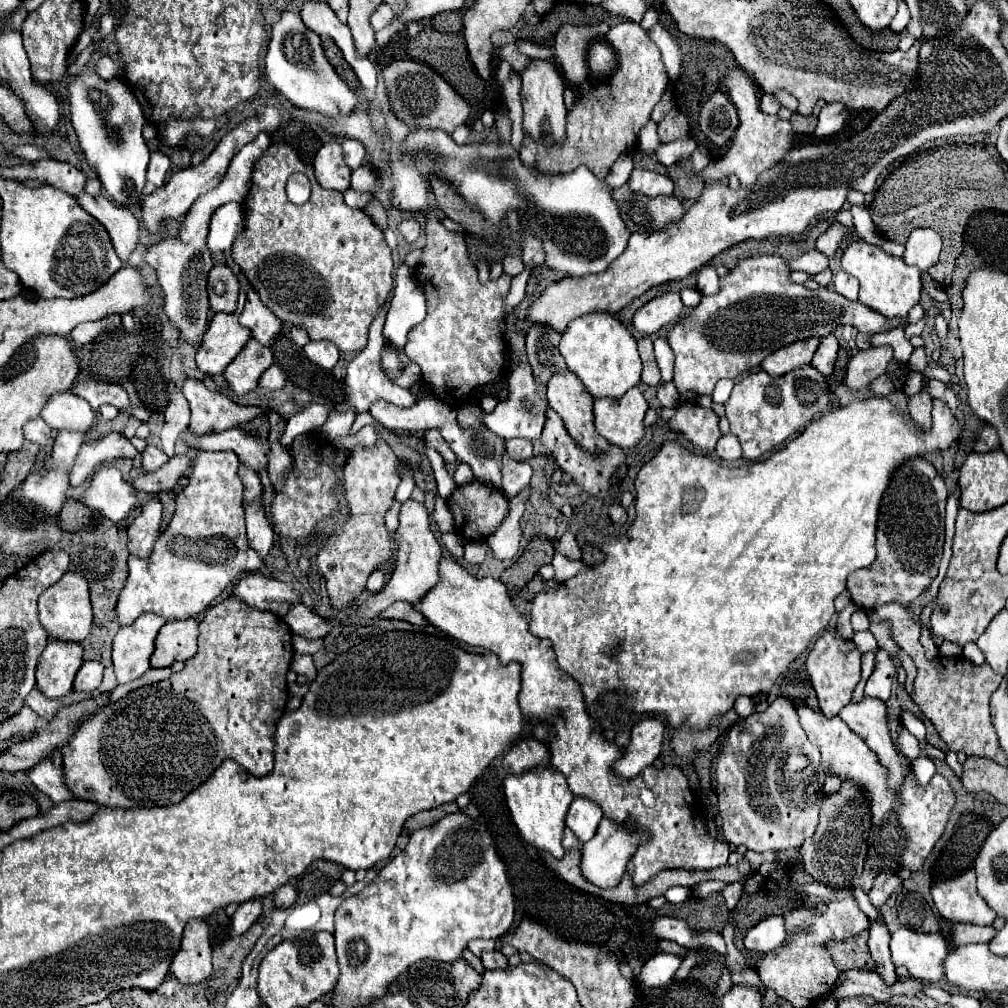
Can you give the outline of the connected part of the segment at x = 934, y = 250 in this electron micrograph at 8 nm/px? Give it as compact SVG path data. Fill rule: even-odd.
M923 228L919 232L911 232L905 244L903 260L911 266L917 266L921 272L925 272L931 268L931 264L937 262L939 252L941 252L939 234L931 228Z

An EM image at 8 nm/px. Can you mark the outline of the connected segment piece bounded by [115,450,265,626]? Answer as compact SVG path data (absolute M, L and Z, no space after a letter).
M199 452L191 472L189 484L177 494L177 510L167 530L157 538L149 558L141 560L129 556L129 576L119 592L115 606L121 626L133 624L141 614L153 612L167 620L185 620L201 614L225 588L235 584L243 574L253 572L265 564L265 560L249 548L245 538L245 512L243 512L243 484L237 474L239 458L235 452Z

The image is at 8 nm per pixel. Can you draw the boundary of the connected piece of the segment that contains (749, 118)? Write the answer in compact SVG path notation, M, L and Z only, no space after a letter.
M737 68L737 70L729 72L729 76L725 78L723 84L725 84L727 96L733 100L733 104L739 110L739 122L741 124L735 130L735 138L731 140L731 146L725 152L725 156L719 158L717 162L711 162L703 170L703 178L705 180L721 180L721 178L727 178L729 174L735 174L743 188L751 188L757 182L757 176L761 172L783 162L787 152L793 148L795 132L793 132L793 126L791 126L791 120L781 120L777 116L769 116L769 114L763 114L759 110L753 80L747 76L745 70Z

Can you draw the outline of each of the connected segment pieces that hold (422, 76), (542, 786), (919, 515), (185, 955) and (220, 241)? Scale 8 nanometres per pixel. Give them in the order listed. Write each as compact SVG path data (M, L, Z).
M395 60L381 70L381 76L385 78L391 110L405 124L421 128L441 128L451 134L469 118L469 104L437 72L433 72L433 68L429 68L423 62Z
M531 768L523 774L511 774L505 778L505 800L515 826L519 828L525 842L539 850L551 852L555 858L563 858L565 850L561 846L561 836L565 828L565 814L573 802L573 794L565 782L565 776L551 768Z
M915 456L895 470L879 504L875 564L847 578L847 590L857 606L869 610L893 600L911 604L933 582L943 554L945 502L945 482L925 456Z
M189 920L181 948L171 962L171 974L183 984L199 984L211 974L211 942L205 920Z
M227 202L215 210L215 216L211 216L209 234L207 234L207 246L211 252L225 252L231 250L233 240L243 230L243 214L241 206L237 202Z

